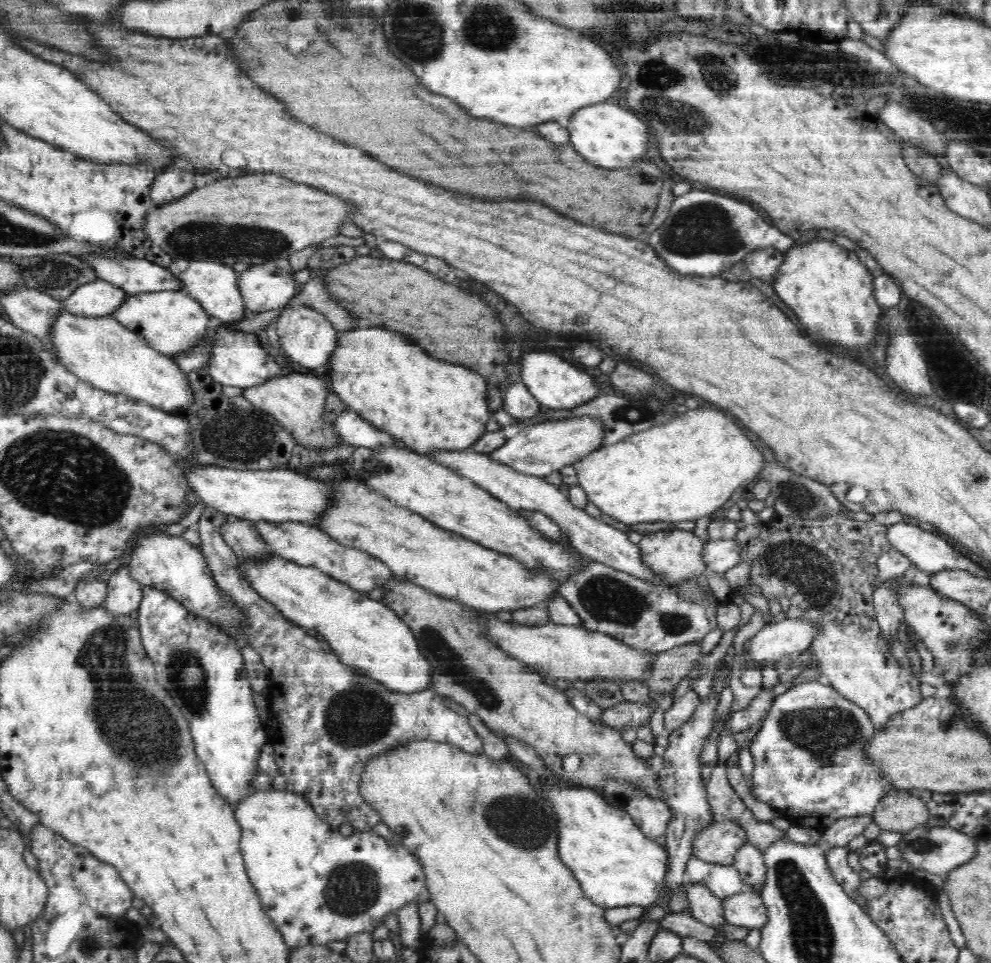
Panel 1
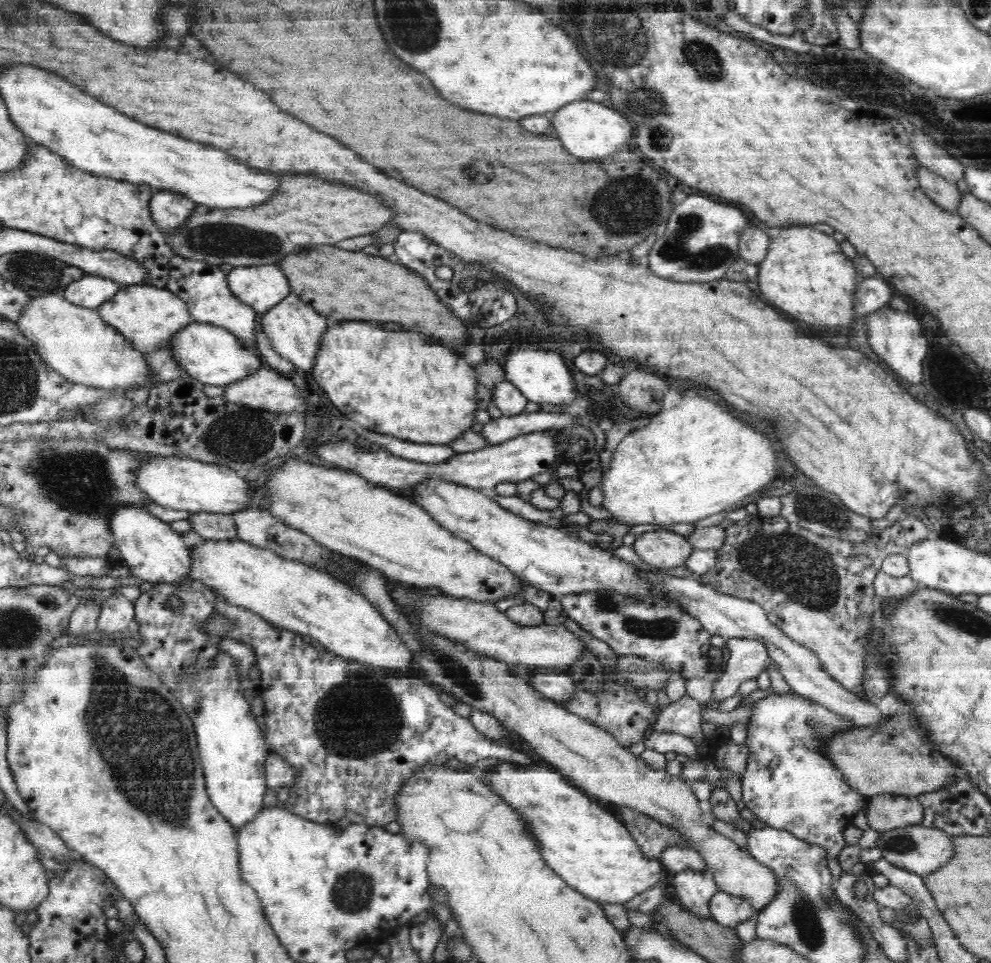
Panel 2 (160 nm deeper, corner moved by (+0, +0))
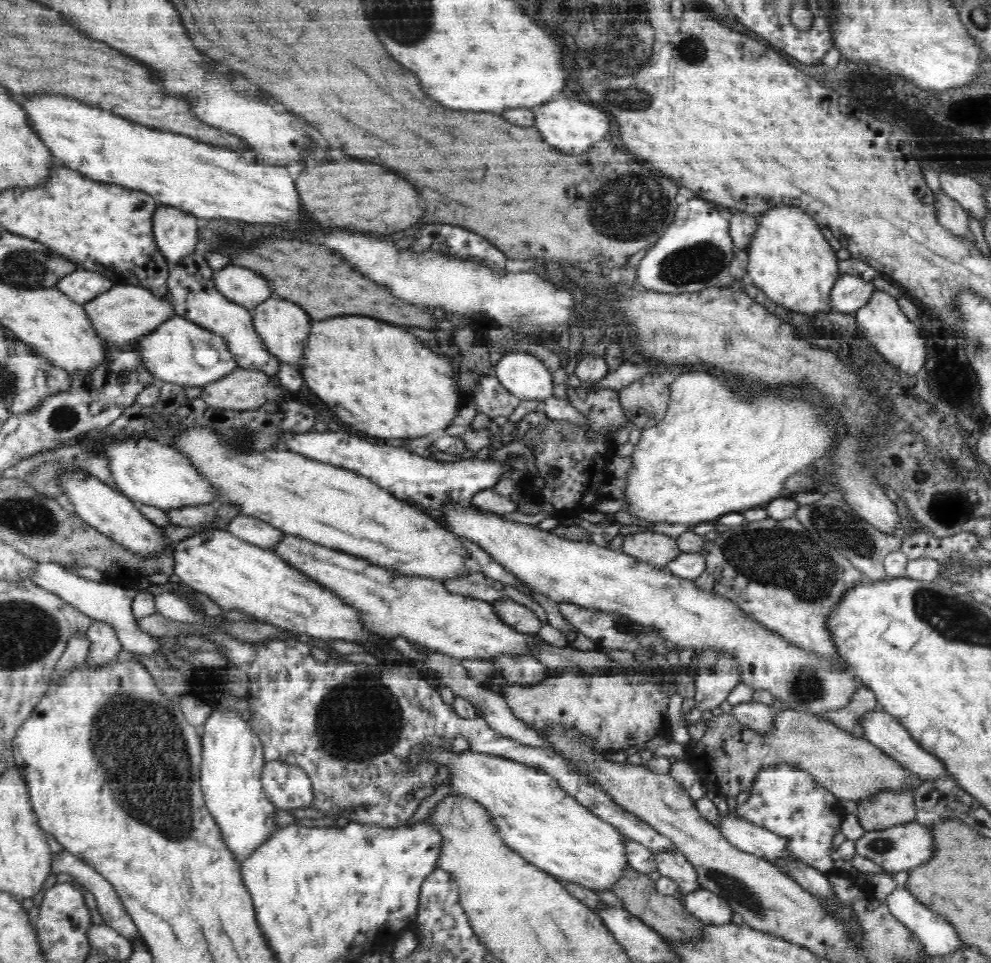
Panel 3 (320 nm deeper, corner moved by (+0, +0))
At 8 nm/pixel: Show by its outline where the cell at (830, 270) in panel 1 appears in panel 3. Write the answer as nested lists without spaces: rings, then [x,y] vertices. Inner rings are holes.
[[[772,208],[772,212],[763,212],[764,216],[757,217],[757,229],[752,235],[750,244],[747,246],[747,279],[754,280],[754,285],[762,288],[762,292],[790,308],[796,312],[804,312],[804,314],[818,314],[818,312],[826,312],[828,310],[828,292],[832,294],[832,287],[839,280],[842,272],[839,270],[836,252],[830,248],[830,244],[824,240],[818,224],[806,214],[800,212],[798,208]]]

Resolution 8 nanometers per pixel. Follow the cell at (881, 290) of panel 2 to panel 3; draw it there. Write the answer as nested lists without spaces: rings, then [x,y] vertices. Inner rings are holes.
[[[847,274],[840,275],[838,282],[831,289],[833,310],[844,314],[854,314],[868,302],[872,292],[876,290],[871,282]]]

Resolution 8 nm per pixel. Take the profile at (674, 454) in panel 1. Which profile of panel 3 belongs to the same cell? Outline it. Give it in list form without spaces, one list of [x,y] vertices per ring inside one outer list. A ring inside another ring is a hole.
[[[686,372],[682,376],[674,379],[669,386],[668,410],[665,417],[654,427],[646,427],[642,430],[641,438],[634,446],[634,454],[631,454],[634,468],[630,470],[630,490],[628,490],[628,504],[634,516],[640,516],[650,523],[669,523],[681,524],[685,526],[696,526],[700,523],[714,522],[727,512],[746,511],[754,507],[763,507],[764,504],[771,502],[774,498],[785,496],[784,482],[786,478],[794,476],[800,472],[812,470],[816,460],[822,458],[832,444],[836,444],[836,428],[832,424],[824,422],[820,414],[816,412],[816,406],[804,398],[804,396],[780,396],[780,394],[762,394],[762,396],[752,396],[752,398],[742,398],[736,392],[732,392],[716,374],[712,372]]]

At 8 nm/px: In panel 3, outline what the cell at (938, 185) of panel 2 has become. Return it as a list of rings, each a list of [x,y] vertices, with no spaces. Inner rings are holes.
[[[942,190],[938,194],[933,193],[932,195],[934,195],[939,223],[955,236],[971,238],[973,235],[970,231],[967,212]]]

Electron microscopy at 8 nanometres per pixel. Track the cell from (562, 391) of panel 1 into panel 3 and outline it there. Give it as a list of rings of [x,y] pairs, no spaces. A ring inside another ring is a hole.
[[[526,351],[506,352],[493,368],[493,374],[506,390],[521,400],[544,401],[544,398],[554,396],[554,374],[550,374],[538,358],[526,354]]]

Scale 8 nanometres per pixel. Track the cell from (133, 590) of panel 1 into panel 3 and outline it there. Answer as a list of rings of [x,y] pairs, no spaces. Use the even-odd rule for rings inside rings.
[[[102,620],[96,621],[85,634],[89,640],[87,664],[100,667],[108,663],[113,664],[123,649],[116,635],[115,626],[108,625]]]

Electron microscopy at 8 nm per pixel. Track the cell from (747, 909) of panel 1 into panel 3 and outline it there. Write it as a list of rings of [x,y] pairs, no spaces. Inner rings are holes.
[[[709,890],[692,891],[691,894],[681,896],[681,899],[685,908],[706,925],[732,922],[733,910],[730,905]]]

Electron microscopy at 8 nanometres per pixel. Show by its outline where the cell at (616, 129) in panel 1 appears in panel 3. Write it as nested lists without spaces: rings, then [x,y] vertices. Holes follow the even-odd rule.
[[[555,98],[550,102],[552,104],[540,104],[540,108],[534,108],[533,127],[538,128],[544,140],[556,146],[558,150],[566,154],[584,154],[608,134],[610,118],[604,112],[600,112],[596,106],[569,98]]]

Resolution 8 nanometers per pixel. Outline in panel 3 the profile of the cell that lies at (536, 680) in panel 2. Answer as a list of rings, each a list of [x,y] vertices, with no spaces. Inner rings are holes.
[[[500,655],[491,662],[500,668],[497,674],[506,678],[508,683],[540,683],[549,673],[547,666],[530,655]]]

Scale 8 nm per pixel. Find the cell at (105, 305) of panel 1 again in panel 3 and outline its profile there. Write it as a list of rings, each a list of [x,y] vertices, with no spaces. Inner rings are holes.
[[[79,269],[61,279],[57,289],[80,305],[90,302],[96,296],[115,287],[108,277],[90,270]]]

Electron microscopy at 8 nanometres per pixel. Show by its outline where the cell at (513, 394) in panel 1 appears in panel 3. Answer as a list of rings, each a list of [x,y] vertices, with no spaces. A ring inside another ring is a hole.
[[[494,374],[481,376],[473,388],[473,394],[469,396],[471,403],[491,419],[496,416],[510,416],[521,401],[506,390]]]

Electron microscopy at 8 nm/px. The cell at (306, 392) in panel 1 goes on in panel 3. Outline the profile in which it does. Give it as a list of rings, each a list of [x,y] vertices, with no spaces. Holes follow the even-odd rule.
[[[235,368],[230,375],[204,385],[200,398],[215,409],[250,410],[284,396],[284,388],[276,386],[270,376],[259,370]]]

